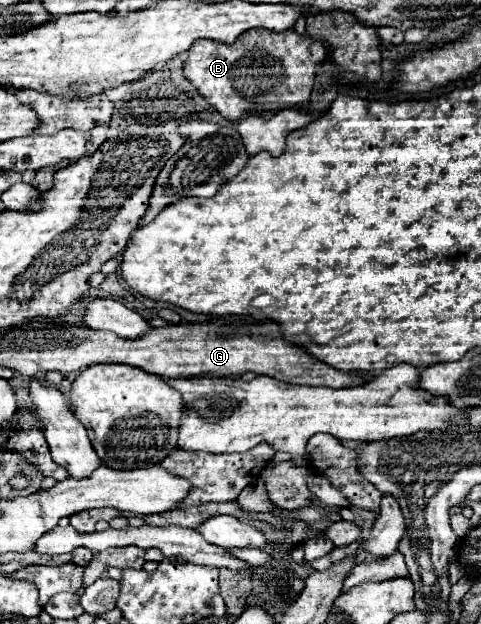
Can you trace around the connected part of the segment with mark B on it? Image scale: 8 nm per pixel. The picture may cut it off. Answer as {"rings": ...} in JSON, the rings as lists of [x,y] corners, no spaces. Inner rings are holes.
{"rings":[[[250,29],[232,45],[208,39],[196,41],[184,61],[184,75],[228,121],[238,121],[246,113],[264,113],[264,117],[268,117],[286,107],[306,107],[310,103],[310,89],[316,69],[326,57],[326,47],[322,41],[308,35],[298,35],[292,29],[282,35],[268,29]],[[282,35],[286,37],[286,47],[282,47]],[[274,37],[278,39],[274,41]],[[248,69],[256,71],[244,73]]]}

